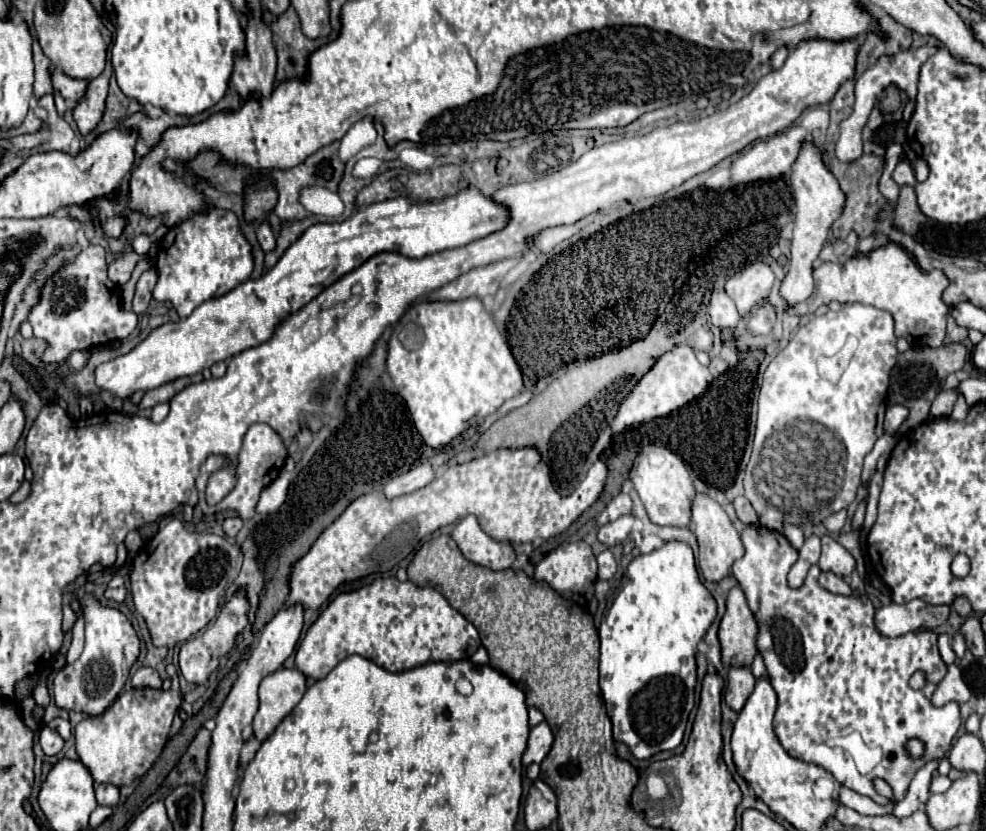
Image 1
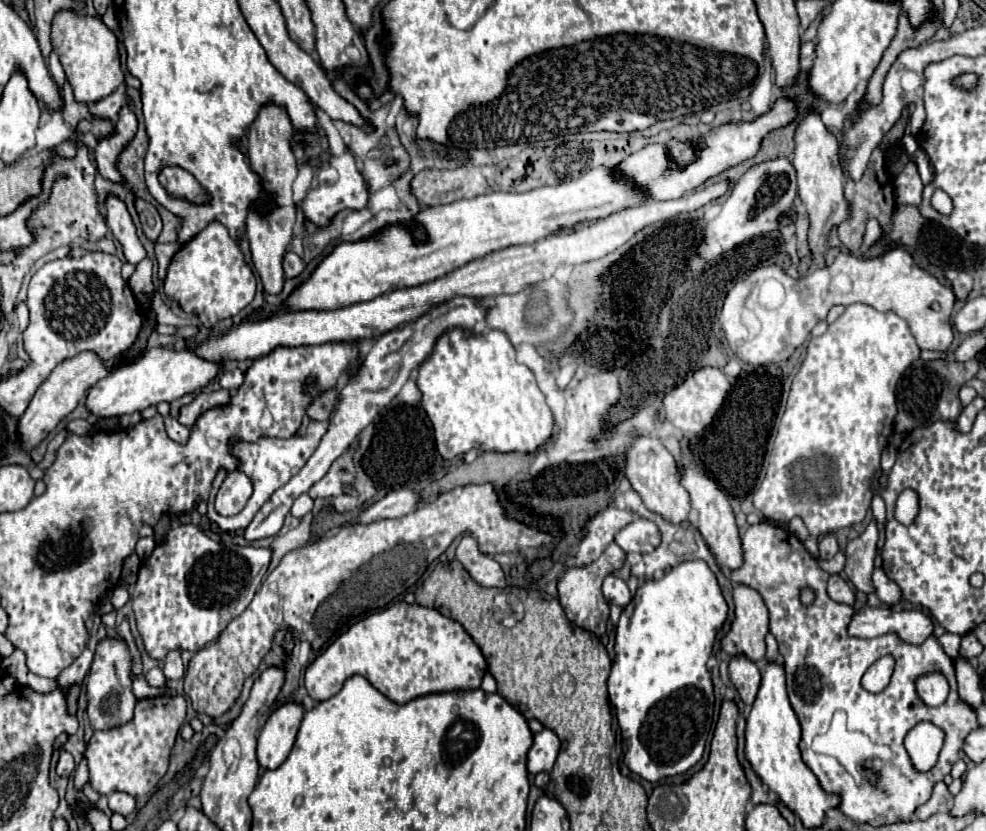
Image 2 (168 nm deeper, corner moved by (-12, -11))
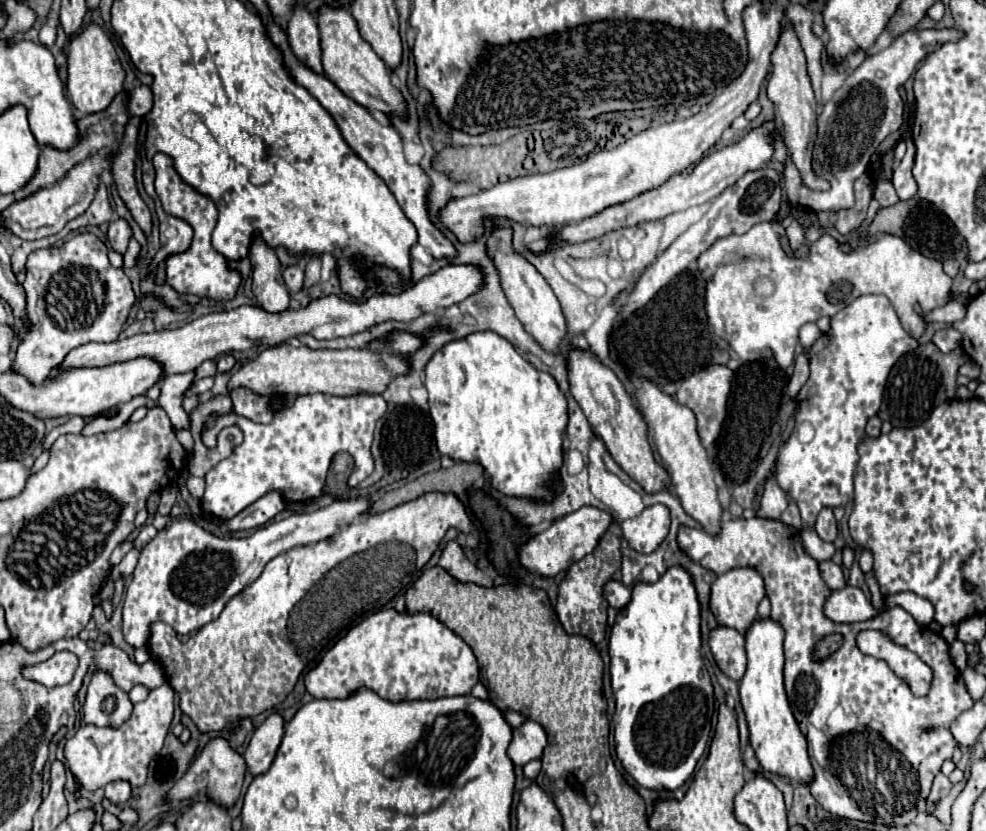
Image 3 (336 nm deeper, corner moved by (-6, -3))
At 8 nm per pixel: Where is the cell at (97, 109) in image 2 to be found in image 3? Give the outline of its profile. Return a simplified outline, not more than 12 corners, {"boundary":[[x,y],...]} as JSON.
{"boundary":[[149,86],[129,92],[127,110],[143,118],[153,108],[153,92]]}

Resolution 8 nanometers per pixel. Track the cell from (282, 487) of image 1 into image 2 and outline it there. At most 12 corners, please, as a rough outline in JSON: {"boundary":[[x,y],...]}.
{"boundary":[[309,494],[295,498],[291,516],[303,518],[313,508]]}

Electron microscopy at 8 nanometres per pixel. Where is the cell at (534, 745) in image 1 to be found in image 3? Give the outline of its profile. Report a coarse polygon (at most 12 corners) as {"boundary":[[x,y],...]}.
{"boundary":[[525,720],[507,754],[515,766],[541,758],[545,730]]}

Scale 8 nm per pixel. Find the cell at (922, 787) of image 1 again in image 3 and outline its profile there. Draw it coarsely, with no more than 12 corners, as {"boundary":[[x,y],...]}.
{"boundary":[[941,772],[933,780],[927,802],[947,796],[953,784]]}

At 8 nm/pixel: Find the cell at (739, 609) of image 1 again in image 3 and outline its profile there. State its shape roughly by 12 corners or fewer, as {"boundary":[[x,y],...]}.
{"boundary":[[733,568],[711,584],[719,624],[745,630],[765,596],[755,568]]}

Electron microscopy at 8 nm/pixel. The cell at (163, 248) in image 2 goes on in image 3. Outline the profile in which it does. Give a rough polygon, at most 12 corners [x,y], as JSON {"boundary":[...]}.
{"boundary":[[131,118],[113,158],[113,178],[133,220],[151,232],[135,186],[141,118]]}

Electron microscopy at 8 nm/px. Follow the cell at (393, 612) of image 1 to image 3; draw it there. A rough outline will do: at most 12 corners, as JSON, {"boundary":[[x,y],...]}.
{"boundary":[[371,614],[305,676],[313,698],[467,696],[471,648],[431,614]]}

